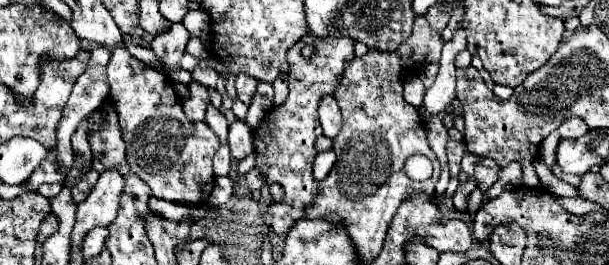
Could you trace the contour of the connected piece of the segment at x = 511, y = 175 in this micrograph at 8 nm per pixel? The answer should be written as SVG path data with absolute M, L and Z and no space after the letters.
M512 161L512 165L508 165L500 171L500 179L486 191L486 199L498 197L508 183L520 185L520 179L522 179L522 165L520 165L520 161Z

